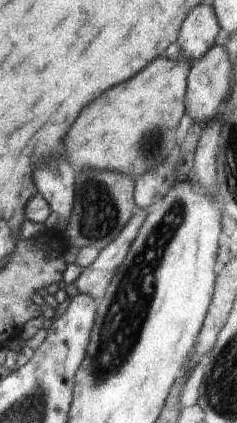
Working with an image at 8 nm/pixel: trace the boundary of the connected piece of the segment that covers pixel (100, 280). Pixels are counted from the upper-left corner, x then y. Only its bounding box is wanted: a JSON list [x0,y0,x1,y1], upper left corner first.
[75,208,147,306]

